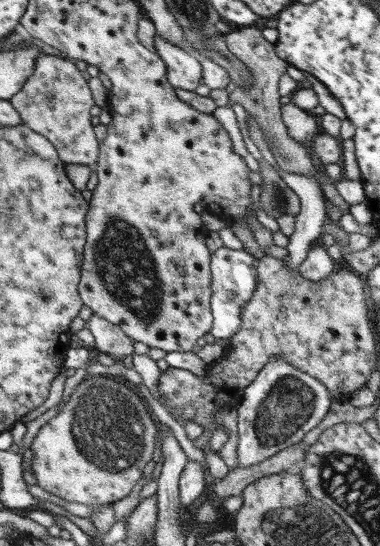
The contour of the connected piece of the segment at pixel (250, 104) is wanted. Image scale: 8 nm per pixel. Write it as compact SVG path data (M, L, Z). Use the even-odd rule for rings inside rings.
M239 26L237 31L230 31L223 36L226 39L227 48L253 72L255 81L255 84L249 90L245 91L243 87L237 86L234 91L228 93L227 106L232 107L234 104L240 104L245 108L248 115L256 119L266 140L269 140L269 144L271 144L269 150L273 153L281 169L298 175L315 176L321 184L325 197L333 205L337 206L342 213L349 212L350 205L340 196L331 179L327 179L325 178L326 176L321 176L320 174L317 176L319 172L315 172L315 167L311 162L311 156L309 156L307 148L302 146L301 143L295 142L289 136L289 132L287 132L287 128L285 128L285 124L281 120L282 104L278 86L280 78L286 73L289 64L275 54L273 44L263 37L261 31L262 27L260 26Z

